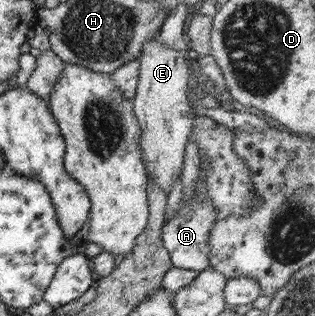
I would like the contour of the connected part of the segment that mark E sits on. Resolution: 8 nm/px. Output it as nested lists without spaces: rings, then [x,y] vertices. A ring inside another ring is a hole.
[[[157,35],[150,38],[144,43],[141,54],[138,57],[139,61],[139,76],[133,101],[133,114],[139,125],[139,135],[137,142],[141,147],[142,167],[145,168],[147,177],[150,178],[161,190],[168,195],[170,186],[180,175],[180,169],[183,167],[183,149],[193,127],[193,118],[190,117],[190,106],[186,100],[186,86],[189,83],[189,66],[192,63],[192,55],[184,55],[181,51],[165,46]]]

